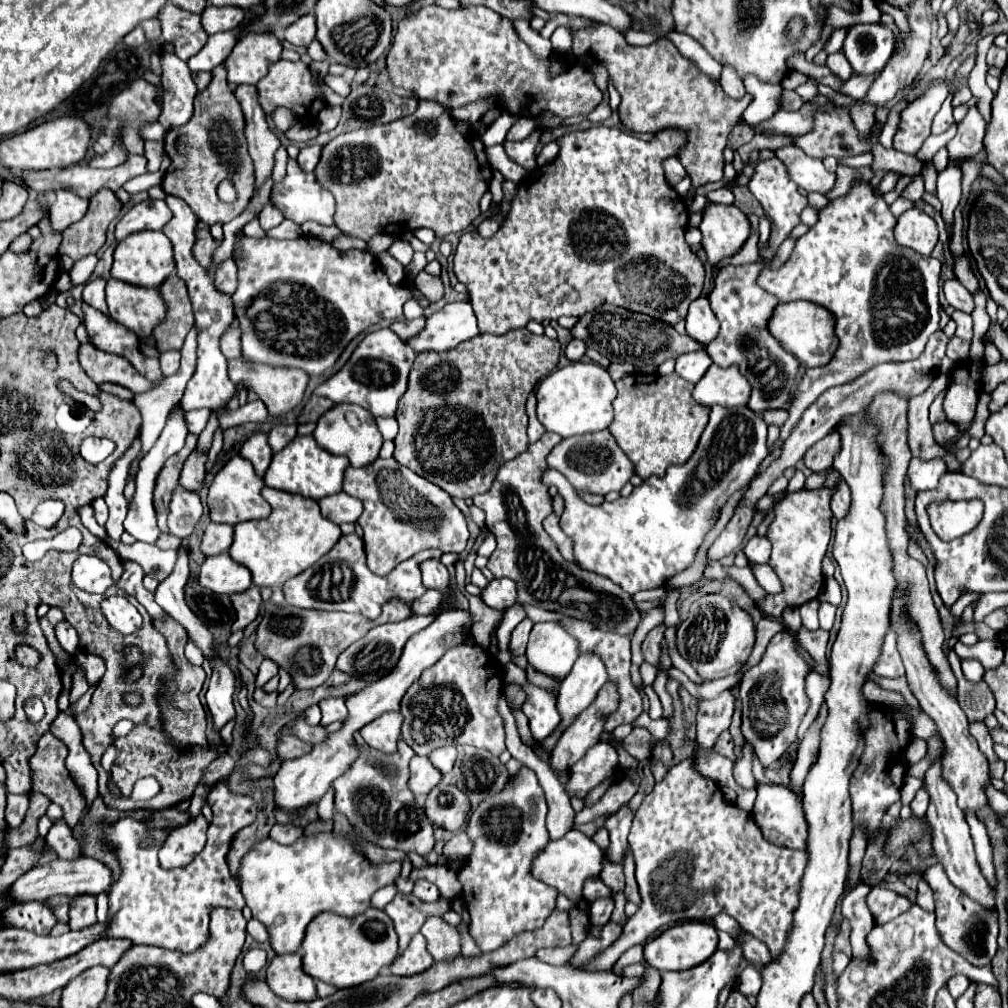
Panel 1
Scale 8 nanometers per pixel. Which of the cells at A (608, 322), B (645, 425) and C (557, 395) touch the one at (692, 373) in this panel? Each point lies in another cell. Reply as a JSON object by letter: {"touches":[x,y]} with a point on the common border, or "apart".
{"A":{"touches":[689,352]},"B":{"touches":[683,378]},"C":"apart"}

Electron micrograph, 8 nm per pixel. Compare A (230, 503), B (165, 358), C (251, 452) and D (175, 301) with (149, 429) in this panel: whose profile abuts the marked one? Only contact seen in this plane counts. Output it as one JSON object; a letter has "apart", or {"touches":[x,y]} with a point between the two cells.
{"A":"apart","B":{"touches":[178,367]},"C":"apart","D":{"touches":[185,338]}}

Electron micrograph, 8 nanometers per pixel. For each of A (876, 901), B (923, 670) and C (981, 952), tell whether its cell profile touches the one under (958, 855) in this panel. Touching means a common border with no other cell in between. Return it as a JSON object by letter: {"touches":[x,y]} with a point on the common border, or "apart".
{"A":"apart","B":{"touches":[950,787]},"C":{"touches":[962,890]}}

